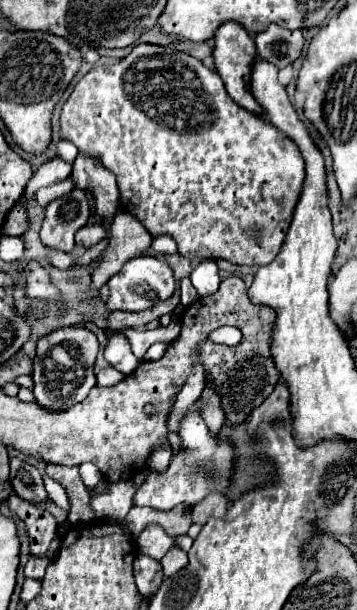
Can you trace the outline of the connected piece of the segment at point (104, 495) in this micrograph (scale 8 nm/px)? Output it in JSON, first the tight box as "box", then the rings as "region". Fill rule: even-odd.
{"box":[91,480,137,522],"region":[[[105,480],[105,490],[91,494],[91,508],[101,520],[121,522],[133,508],[135,490],[137,490],[135,480],[123,480],[123,482]]]}

